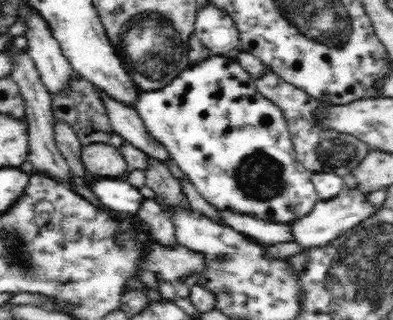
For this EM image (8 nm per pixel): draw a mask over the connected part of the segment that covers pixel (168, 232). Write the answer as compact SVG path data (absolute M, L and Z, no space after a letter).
M145 198L140 205L137 216L152 229L152 237L160 241L161 245L172 245L176 241L174 224L168 213L162 211L155 198Z

